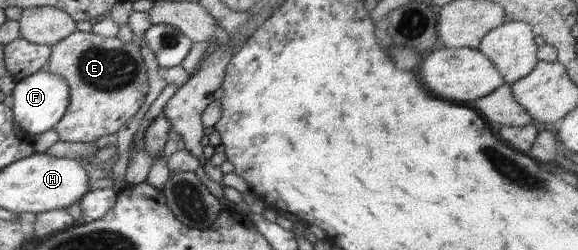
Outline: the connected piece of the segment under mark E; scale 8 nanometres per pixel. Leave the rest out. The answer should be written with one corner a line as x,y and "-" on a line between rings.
75,31
52,45
49,59
43,69
47,73
55,73
63,77
69,87
69,105
61,119
53,126
59,141
91,144
101,135
115,133
127,119
133,117
137,109
143,105
149,89
146,63
141,58
140,52
141,49
134,40
123,42
117,37
103,38
91,32
79,31

